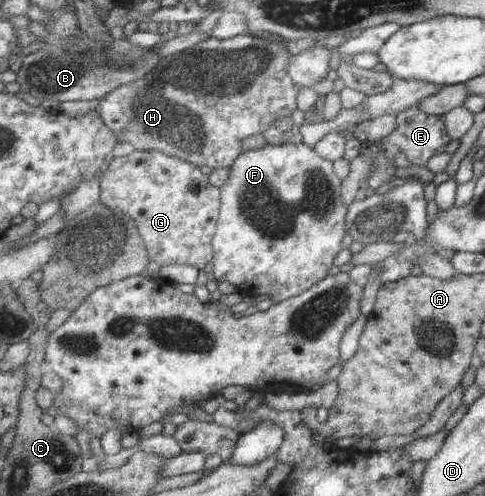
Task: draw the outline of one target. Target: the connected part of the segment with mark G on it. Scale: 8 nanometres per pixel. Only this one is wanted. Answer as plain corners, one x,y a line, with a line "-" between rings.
135,150
125,157
115,158
109,170
103,174
100,200
113,211
121,211
134,218
152,261
161,267
185,264
203,269
214,260
214,238
218,233
222,208
221,191
219,187
211,185
208,170
201,166
161,151

